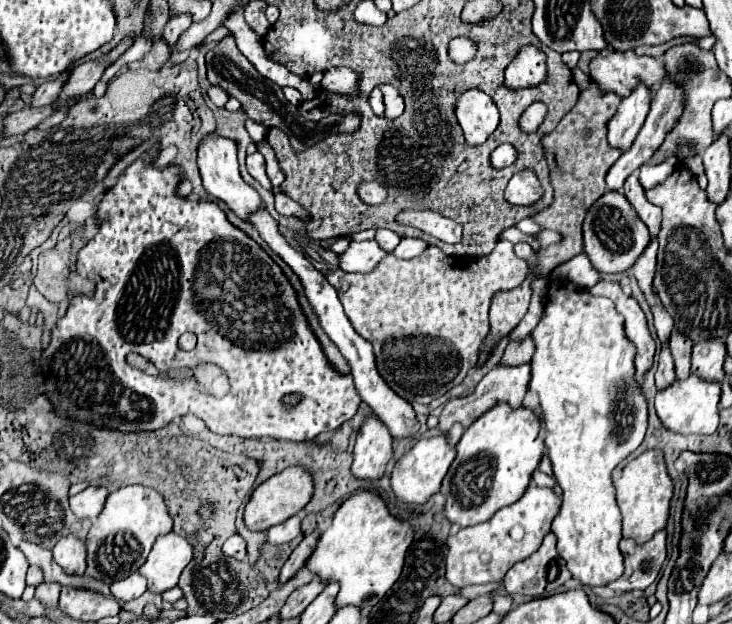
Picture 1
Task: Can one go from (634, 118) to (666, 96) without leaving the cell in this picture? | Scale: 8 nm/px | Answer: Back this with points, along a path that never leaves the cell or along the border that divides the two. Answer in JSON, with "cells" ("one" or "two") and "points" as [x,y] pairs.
{"cells":"two","points":[[621,153],[626,153],[634,145],[638,132],[640,132],[640,130],[642,129],[646,116],[650,111],[653,92]]}

